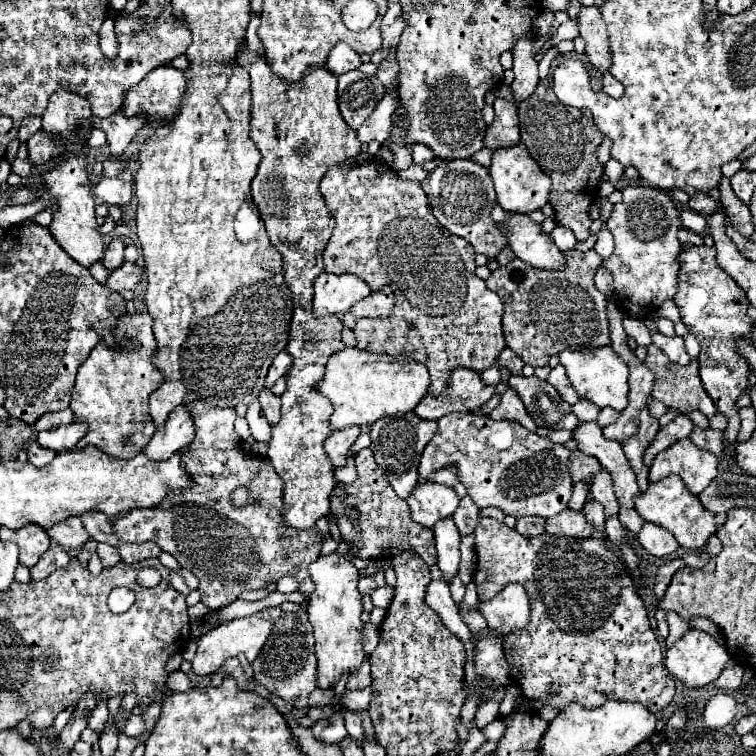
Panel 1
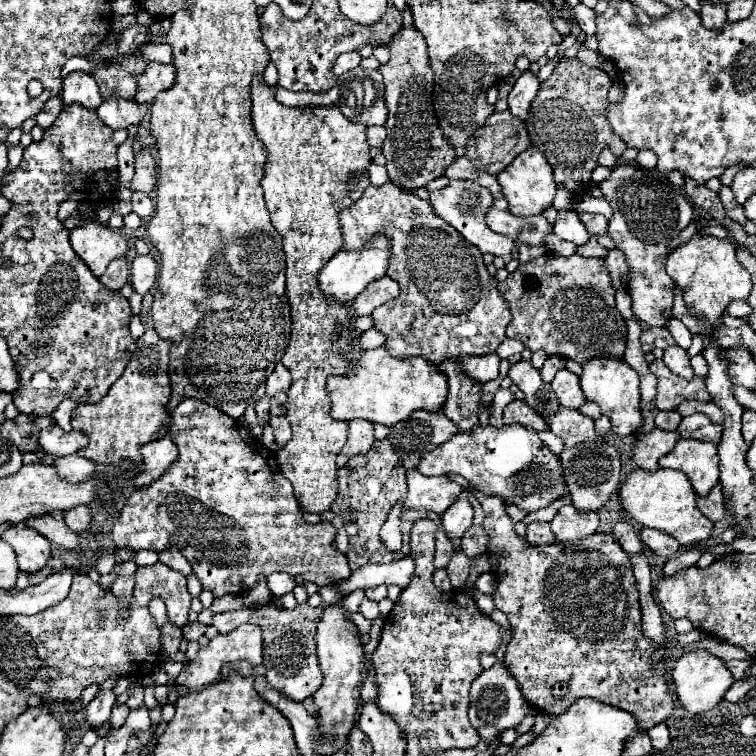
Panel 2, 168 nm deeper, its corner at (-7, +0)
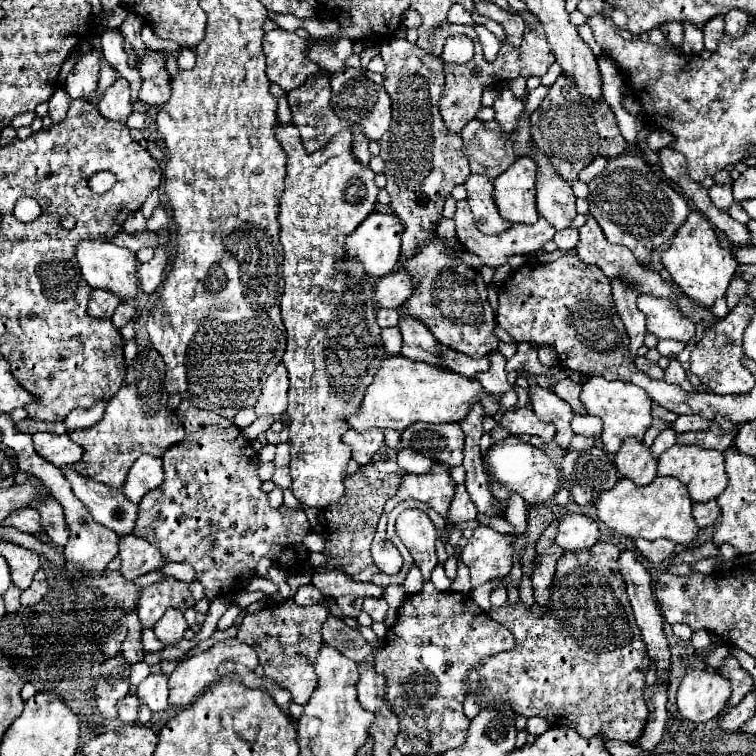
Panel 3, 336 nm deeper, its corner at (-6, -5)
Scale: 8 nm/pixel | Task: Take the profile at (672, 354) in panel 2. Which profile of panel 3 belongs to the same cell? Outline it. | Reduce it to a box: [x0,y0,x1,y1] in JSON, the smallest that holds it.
[663,361,693,393]

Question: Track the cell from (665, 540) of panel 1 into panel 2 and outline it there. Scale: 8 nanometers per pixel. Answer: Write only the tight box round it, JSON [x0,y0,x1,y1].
[640,528,680,558]

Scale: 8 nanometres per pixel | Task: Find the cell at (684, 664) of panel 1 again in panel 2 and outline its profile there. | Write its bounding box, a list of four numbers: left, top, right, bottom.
[672,650,734,714]

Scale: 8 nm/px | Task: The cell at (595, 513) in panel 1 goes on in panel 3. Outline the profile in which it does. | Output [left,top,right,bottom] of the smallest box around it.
[561,445,617,505]

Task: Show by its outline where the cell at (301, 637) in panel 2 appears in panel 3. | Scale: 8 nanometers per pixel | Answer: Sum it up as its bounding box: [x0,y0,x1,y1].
[237,599,329,705]

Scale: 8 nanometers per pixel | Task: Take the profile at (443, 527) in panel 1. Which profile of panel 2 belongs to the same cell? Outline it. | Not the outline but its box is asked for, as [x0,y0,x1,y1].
[442,492,472,548]

